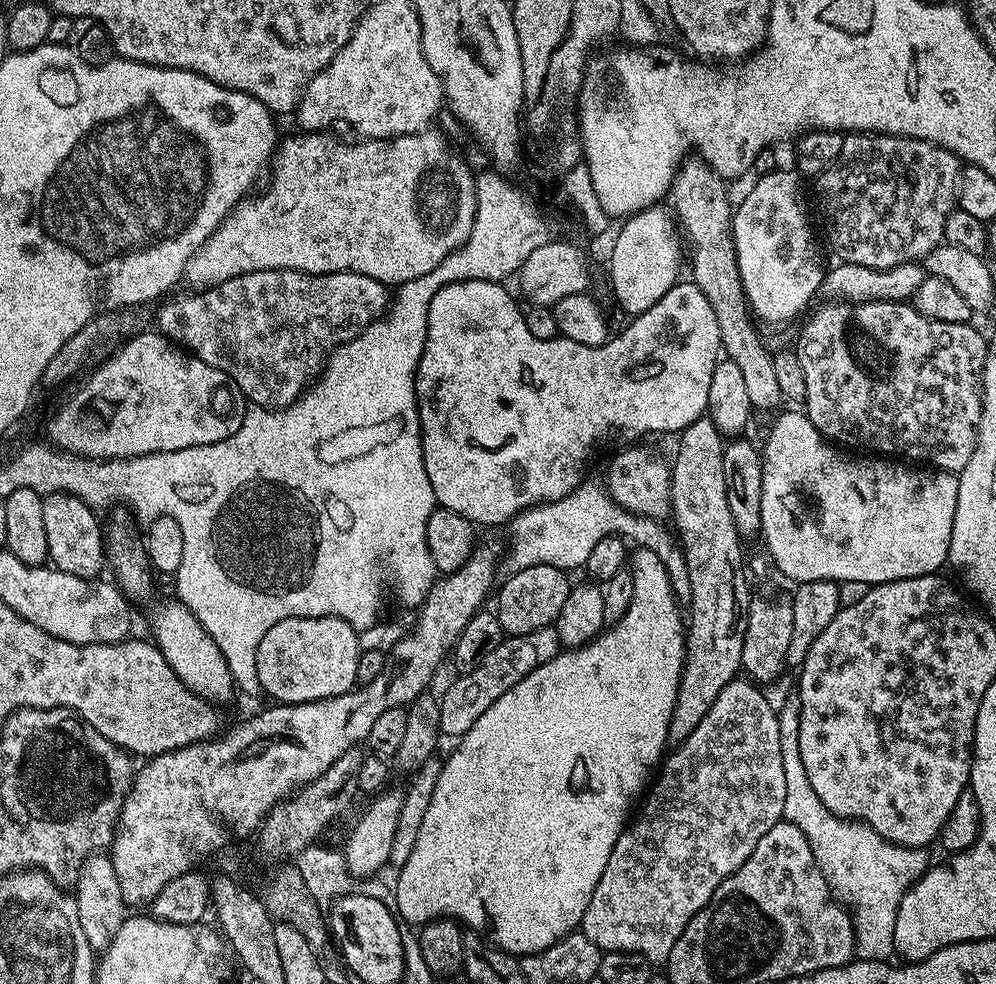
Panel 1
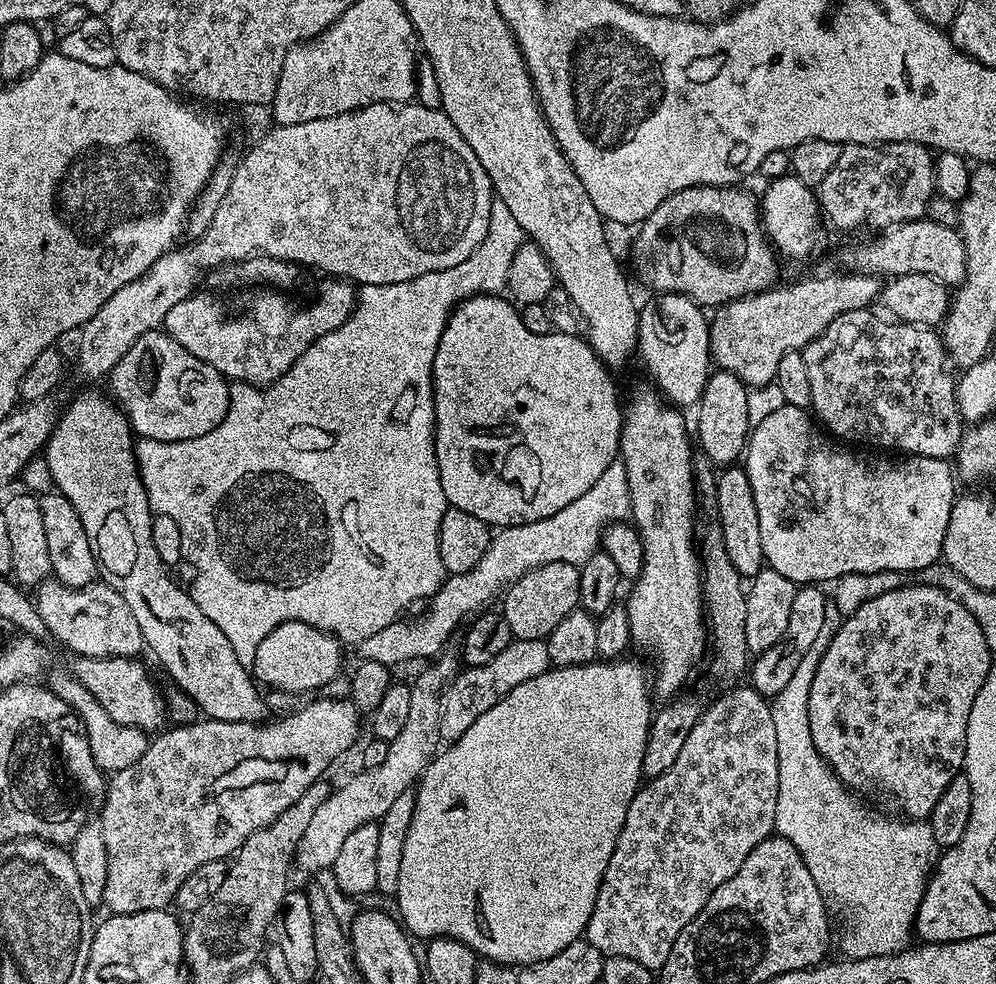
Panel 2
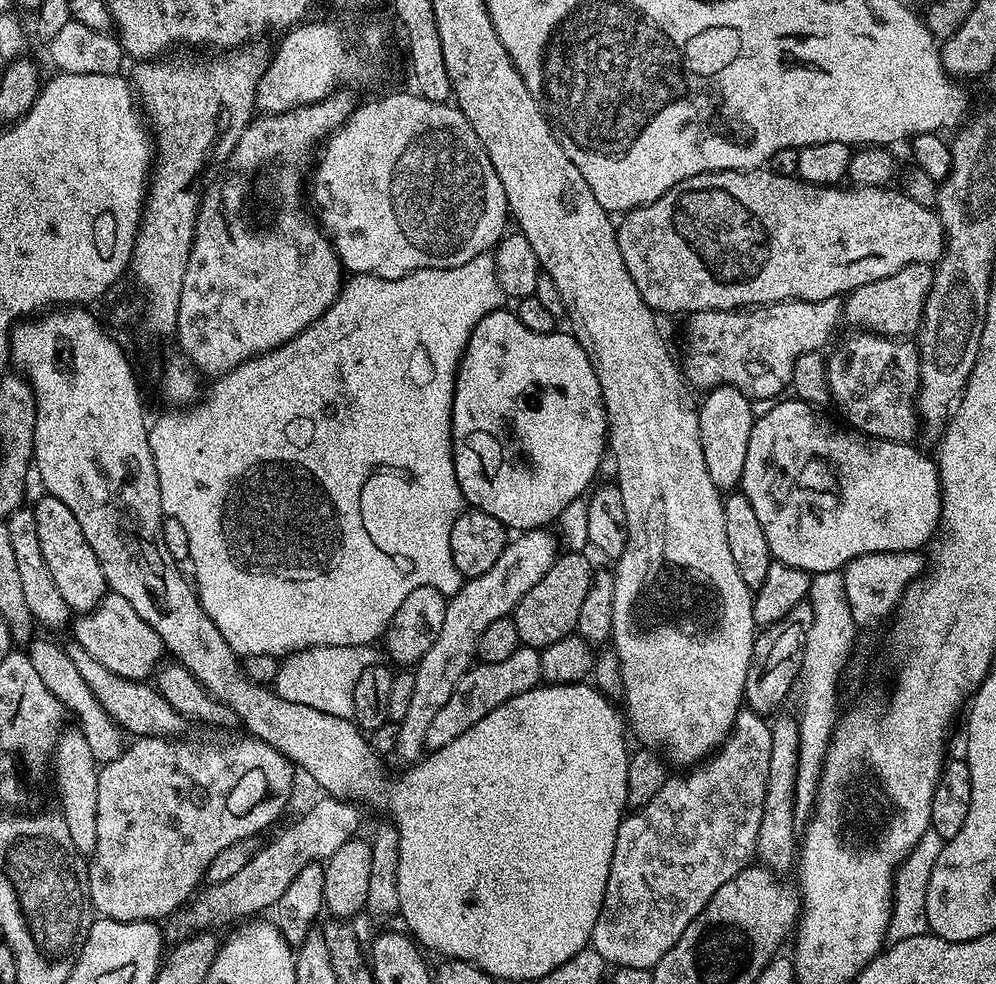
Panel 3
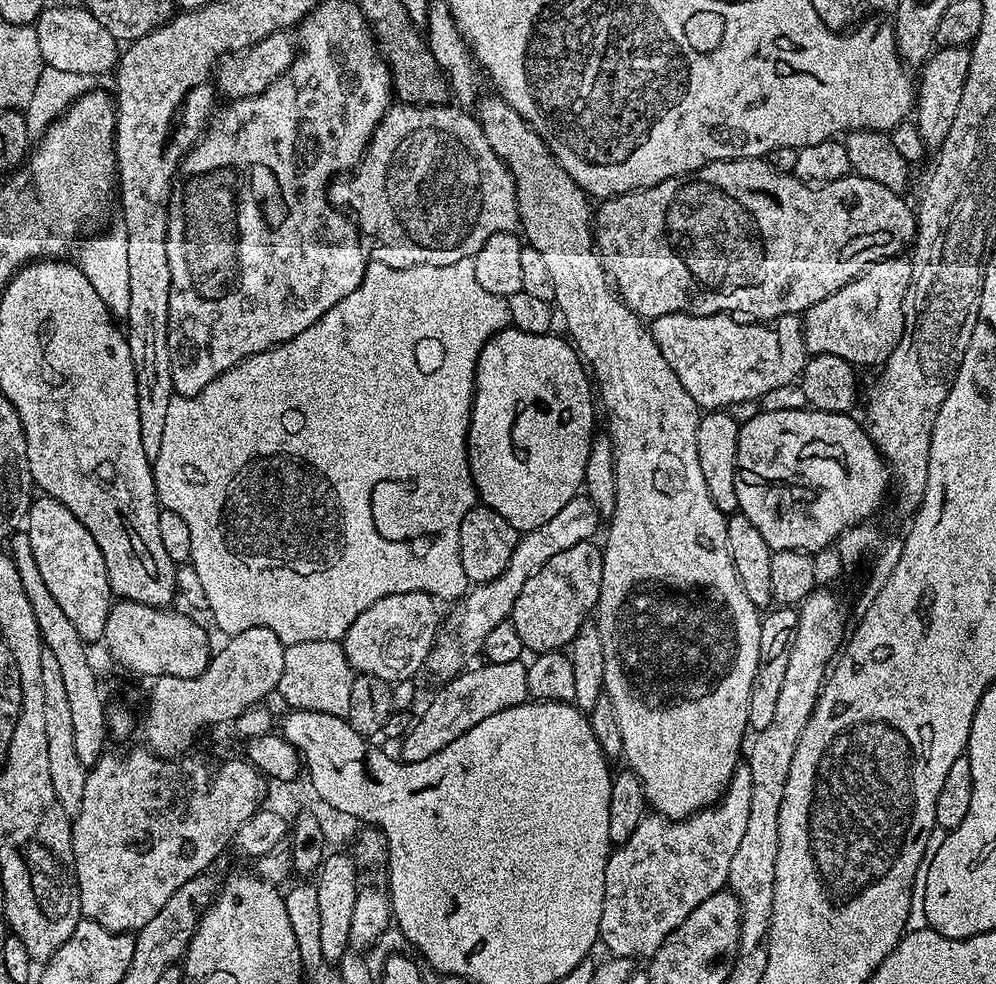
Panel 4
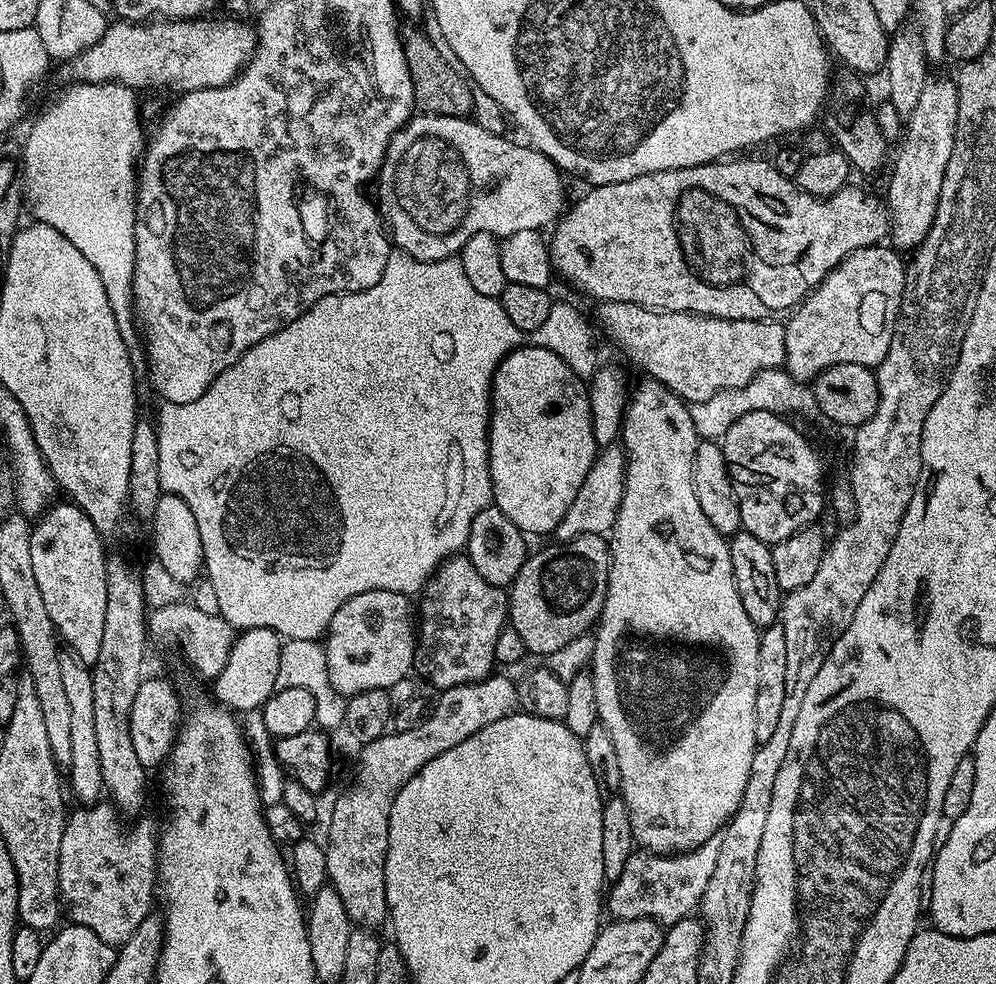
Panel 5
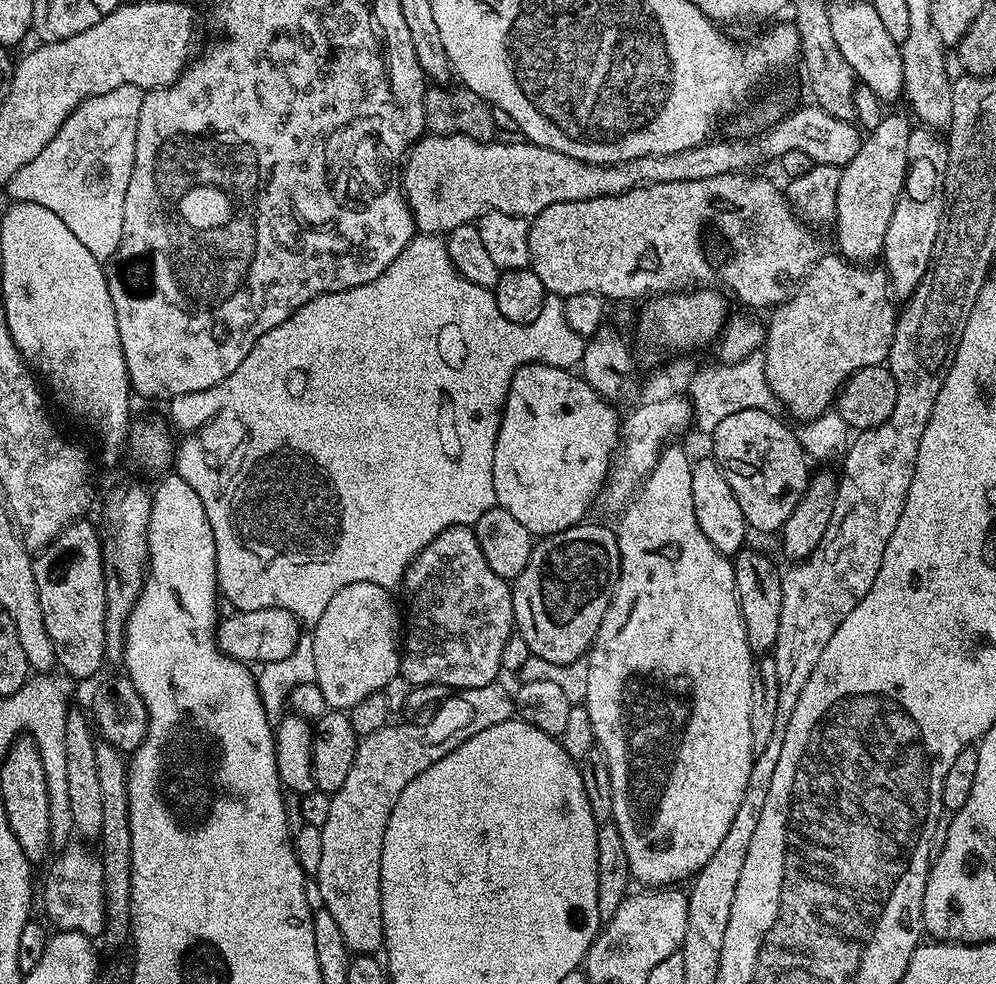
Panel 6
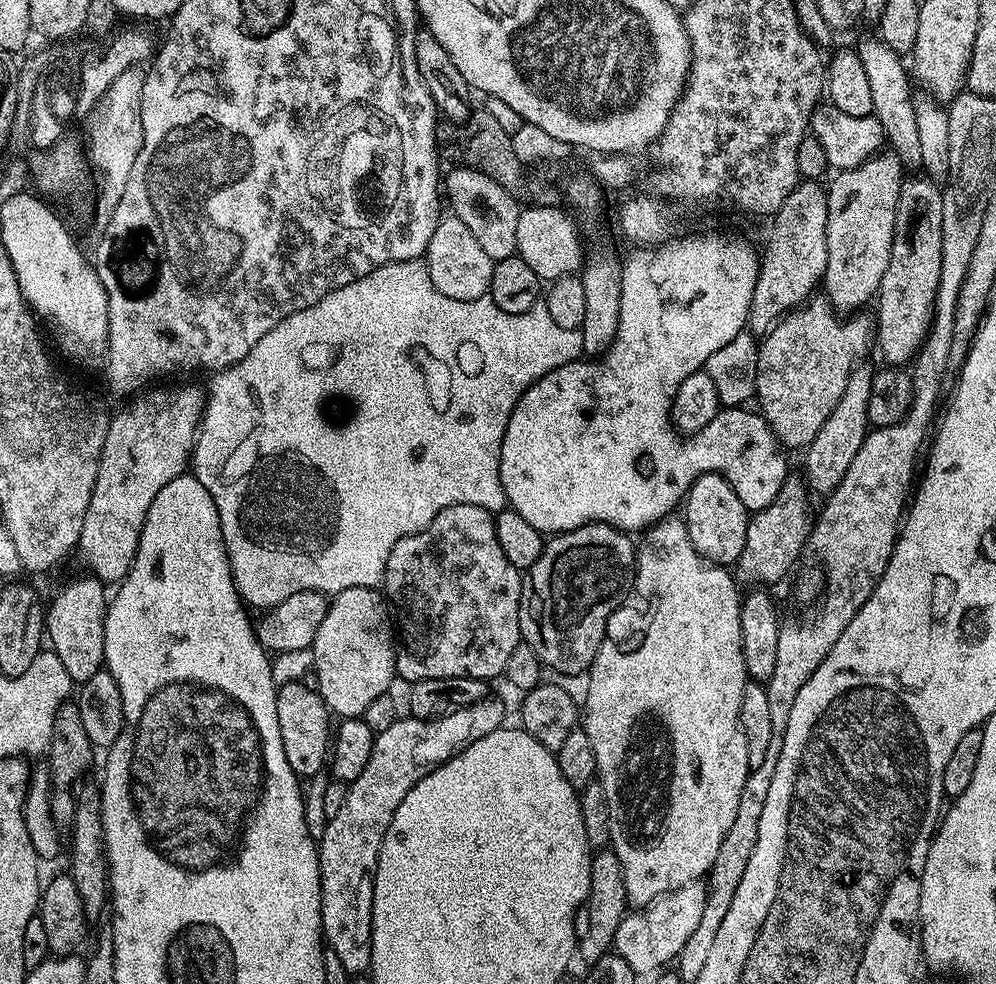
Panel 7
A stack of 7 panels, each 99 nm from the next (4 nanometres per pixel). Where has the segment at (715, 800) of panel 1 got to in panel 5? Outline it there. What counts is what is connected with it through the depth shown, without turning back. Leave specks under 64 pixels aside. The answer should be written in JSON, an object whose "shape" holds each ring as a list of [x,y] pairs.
{"shape":[[[719,839],[707,840],[689,852],[657,854],[647,850],[633,851],[622,866],[622,874],[611,881],[606,892],[606,908],[616,920],[650,919],[661,926],[676,924],[684,916],[691,916],[700,907],[700,899],[718,863]]]}

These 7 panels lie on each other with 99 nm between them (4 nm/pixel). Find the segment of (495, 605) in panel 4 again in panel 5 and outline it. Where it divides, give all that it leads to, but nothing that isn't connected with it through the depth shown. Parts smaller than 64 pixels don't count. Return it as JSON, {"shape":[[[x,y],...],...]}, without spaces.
{"shape":[[[614,443],[597,453],[586,478],[582,478],[582,486],[578,486],[578,494],[574,494],[574,502],[570,502],[570,510],[566,510],[562,522],[558,522],[554,533],[557,541],[573,540],[582,534],[607,537],[611,533],[618,518],[618,510],[622,506],[625,463],[626,453],[619,443]]]}

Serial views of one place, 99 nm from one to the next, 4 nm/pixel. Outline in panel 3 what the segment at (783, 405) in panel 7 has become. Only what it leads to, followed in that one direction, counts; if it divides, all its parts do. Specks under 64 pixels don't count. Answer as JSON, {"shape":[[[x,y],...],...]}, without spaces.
{"shape":[[[909,264],[907,268],[898,270],[898,274],[890,274],[890,278],[878,278],[878,282],[870,282],[866,286],[858,286],[853,292],[847,293],[846,299],[843,301],[843,319],[853,325],[851,326],[856,330],[863,330],[866,332],[875,332],[878,336],[891,336],[893,338],[908,338],[913,335],[920,327],[920,319],[924,313],[924,298],[927,296],[930,286],[932,285],[933,269],[927,264]]]}

